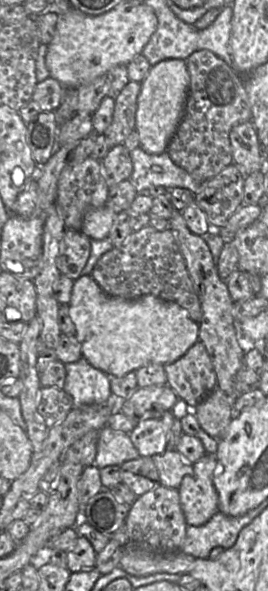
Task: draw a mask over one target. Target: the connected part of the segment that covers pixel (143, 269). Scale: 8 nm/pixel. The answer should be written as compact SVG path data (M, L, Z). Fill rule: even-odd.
M148 224L132 232L122 246L113 247L100 257L90 275L111 297L136 299L151 294L186 309L190 318L197 323L202 319L199 297L177 240L169 228L158 231Z

